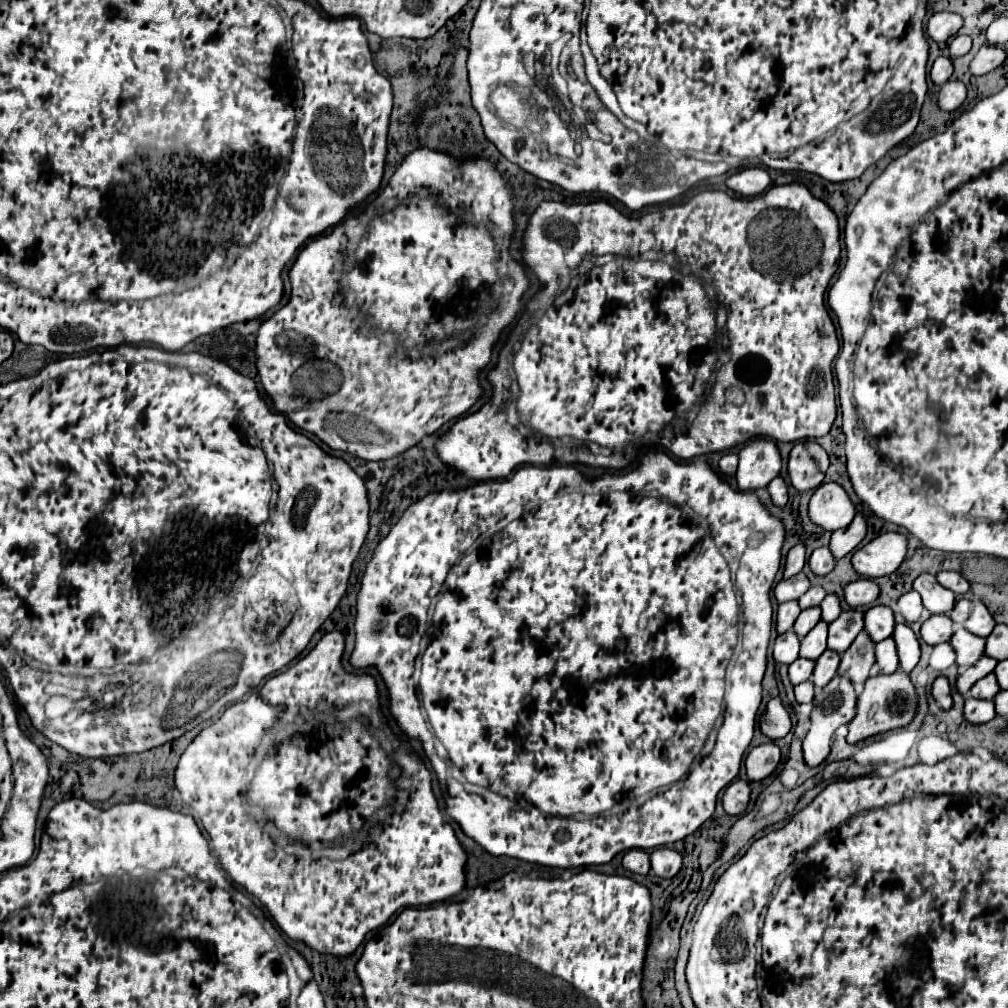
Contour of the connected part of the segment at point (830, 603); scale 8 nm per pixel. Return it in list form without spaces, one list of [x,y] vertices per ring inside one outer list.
[[[827,594],[823,604],[821,604],[821,610],[823,610],[823,620],[825,622],[833,622],[839,614],[841,614],[841,602],[839,602],[839,596],[837,594]]]

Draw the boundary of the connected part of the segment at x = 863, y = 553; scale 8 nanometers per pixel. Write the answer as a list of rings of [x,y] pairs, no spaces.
[[[887,532],[865,544],[853,554],[853,568],[867,578],[879,578],[895,572],[907,554],[907,536]]]

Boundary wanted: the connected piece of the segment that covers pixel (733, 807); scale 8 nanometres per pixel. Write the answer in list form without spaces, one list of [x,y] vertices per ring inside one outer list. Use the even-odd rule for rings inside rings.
[[[735,780],[725,788],[723,794],[723,808],[727,814],[737,816],[743,814],[751,796],[751,786],[747,780]]]

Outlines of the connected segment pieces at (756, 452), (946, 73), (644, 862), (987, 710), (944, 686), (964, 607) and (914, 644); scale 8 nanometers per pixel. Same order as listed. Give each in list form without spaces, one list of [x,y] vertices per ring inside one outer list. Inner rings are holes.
[[[757,438],[745,444],[739,452],[737,486],[739,490],[765,488],[781,470],[781,454],[773,440]]]
[[[939,56],[931,68],[931,80],[935,84],[945,84],[953,74],[953,62],[949,56]]]
[[[629,850],[623,856],[623,868],[627,868],[633,874],[647,874],[651,870],[649,852],[645,852],[645,850]]]
[[[965,700],[965,718],[973,724],[985,724],[995,718],[995,702],[993,700]]]
[[[939,676],[933,684],[933,698],[937,700],[937,704],[943,708],[943,710],[949,710],[953,708],[953,690],[951,690],[951,684],[945,676]]]
[[[961,598],[949,614],[955,624],[965,626],[975,636],[989,636],[995,628],[995,620],[987,606],[977,598]]]
[[[897,624],[893,638],[895,638],[895,644],[897,644],[901,668],[903,668],[905,672],[911,672],[911,670],[917,666],[919,658],[921,658],[919,638],[915,636],[915,632],[913,632],[907,624]]]

